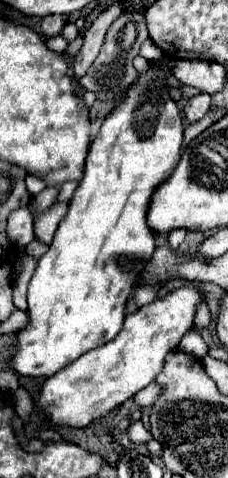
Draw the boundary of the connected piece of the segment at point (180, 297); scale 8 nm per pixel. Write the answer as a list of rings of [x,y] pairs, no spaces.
[[[181,287],[181,289],[175,289],[175,291],[167,293],[161,299],[155,299],[153,303],[137,309],[135,313],[127,313],[123,331],[113,341],[109,341],[109,343],[105,343],[105,345],[101,345],[97,349],[91,349],[91,351],[83,353],[79,359],[75,359],[73,363],[69,363],[67,367],[63,367],[59,373],[55,373],[53,377],[49,377],[45,381],[43,391],[41,391],[41,399],[39,399],[39,403],[35,407],[37,417],[25,429],[27,437],[33,437],[31,429],[35,425],[45,425],[45,421],[41,419],[41,411],[45,411],[51,417],[53,425],[55,423],[63,423],[63,425],[71,425],[71,427],[87,427],[93,419],[109,413],[111,409],[115,409],[117,405],[121,405],[129,397],[133,397],[137,391],[141,391],[143,387],[147,387],[151,381],[155,381],[155,377],[163,369],[167,353],[175,351],[177,345],[179,345],[179,341],[183,339],[183,335],[189,333],[195,327],[193,319],[195,319],[197,307],[201,303],[207,303],[205,293],[201,289],[197,289],[197,287]]]

